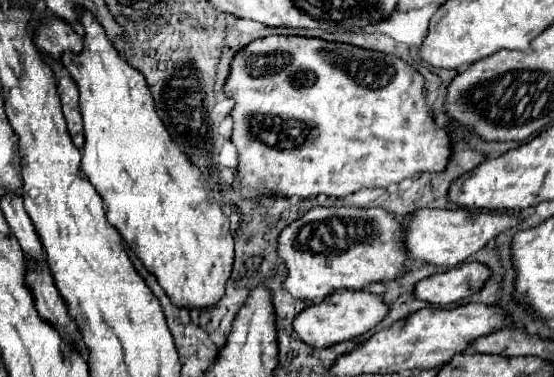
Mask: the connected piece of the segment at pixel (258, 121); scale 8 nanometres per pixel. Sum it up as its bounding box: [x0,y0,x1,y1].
[222,35,450,199]

